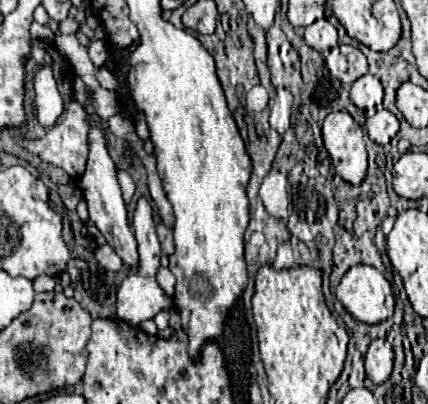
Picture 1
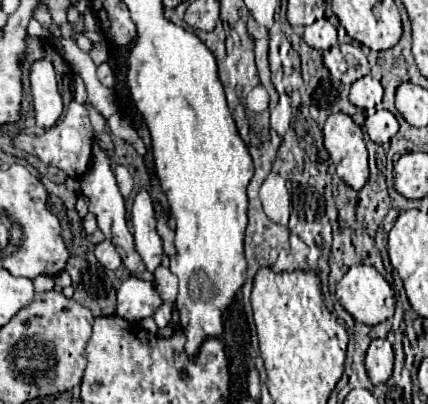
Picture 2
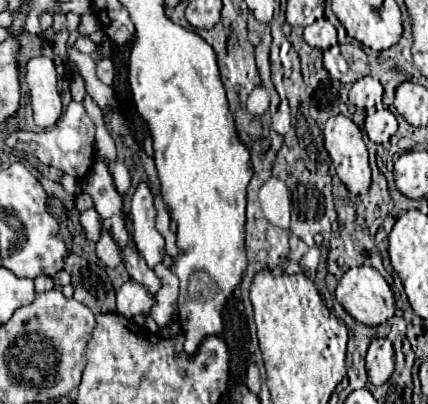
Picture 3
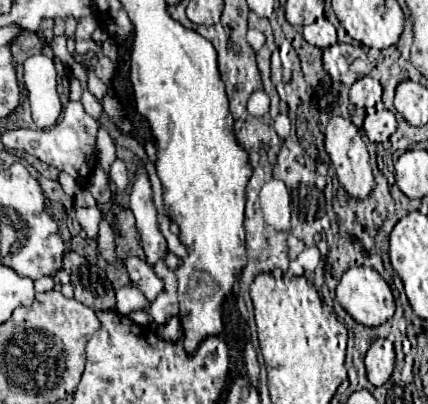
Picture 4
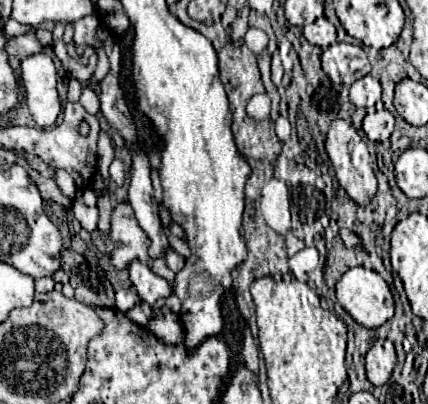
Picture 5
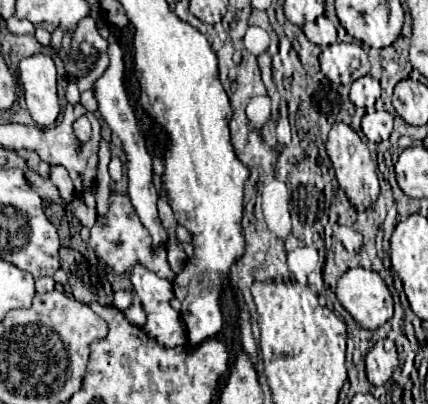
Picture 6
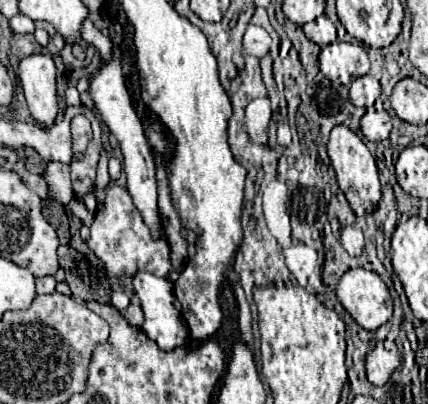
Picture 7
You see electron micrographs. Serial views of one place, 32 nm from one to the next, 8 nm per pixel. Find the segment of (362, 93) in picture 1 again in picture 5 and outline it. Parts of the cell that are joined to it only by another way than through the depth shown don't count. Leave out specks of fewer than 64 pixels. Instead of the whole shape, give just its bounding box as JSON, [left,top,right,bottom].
[349,74,382,108]

